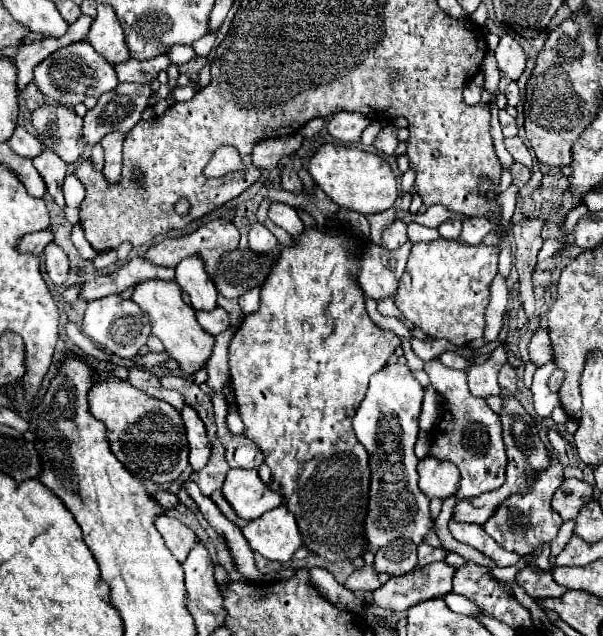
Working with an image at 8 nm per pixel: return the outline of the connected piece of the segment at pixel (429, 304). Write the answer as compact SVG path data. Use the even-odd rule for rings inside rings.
M448 239L416 243L400 279L394 299L396 307L430 339L448 339L458 347L480 339L484 333L484 311L490 301L490 283L498 273L498 253L500 247L472 247Z

